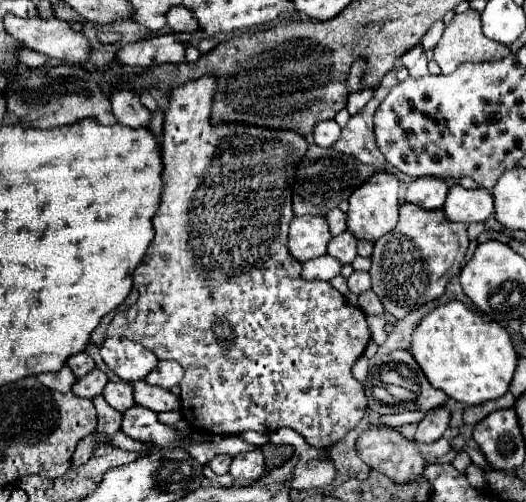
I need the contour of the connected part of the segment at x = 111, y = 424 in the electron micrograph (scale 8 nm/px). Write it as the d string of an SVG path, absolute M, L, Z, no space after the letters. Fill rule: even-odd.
M101 395L93 399L95 407L97 407L97 413L99 413L99 425L97 425L97 431L103 431L103 433L115 433L119 431L121 427L121 413L115 411Z

